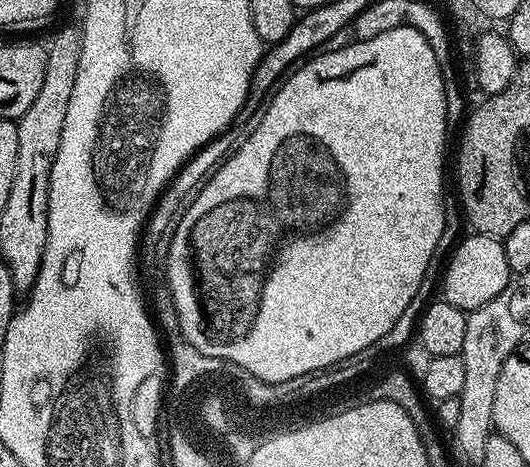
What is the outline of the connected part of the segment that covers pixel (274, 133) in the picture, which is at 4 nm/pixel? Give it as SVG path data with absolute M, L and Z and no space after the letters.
M398 26L394 30L386 30L374 38L365 40L354 40L347 44L342 50L333 52L321 51L311 58L305 59L295 70L289 71L286 79L276 89L274 102L270 102L270 110L266 110L266 118L262 118L258 130L250 134L241 144L237 144L234 151L204 180L202 187L196 193L193 204L185 211L182 220L178 222L178 228L174 232L173 240L170 242L169 254L165 262L165 278L170 294L173 295L173 306L177 314L177 324L186 342L194 346L210 358L220 358L226 362L236 363L246 370L255 379L264 383L284 383L287 380L296 379L299 376L310 375L321 370L331 369L340 364L351 355L358 355L360 352L367 353L374 345L386 335L392 327L402 318L402 310L410 306L415 296L421 295L420 287L424 284L424 275L432 264L432 255L444 236L444 143L448 140L450 129L446 118L446 81L442 78L442 70L434 50L430 50L430 42L422 38L422 34L416 28L410 26Z

